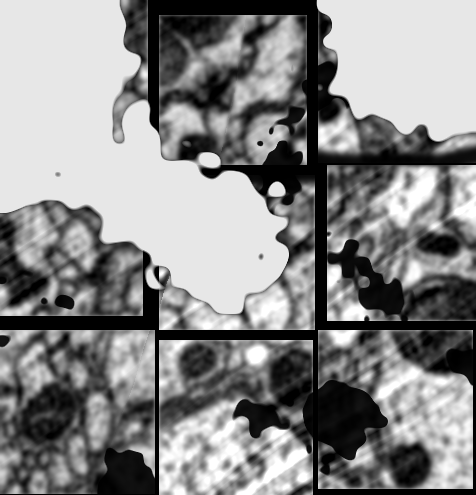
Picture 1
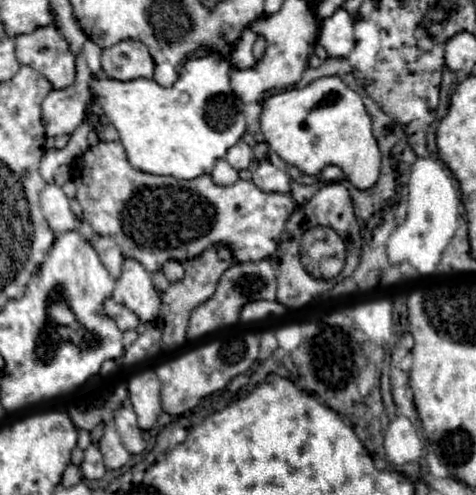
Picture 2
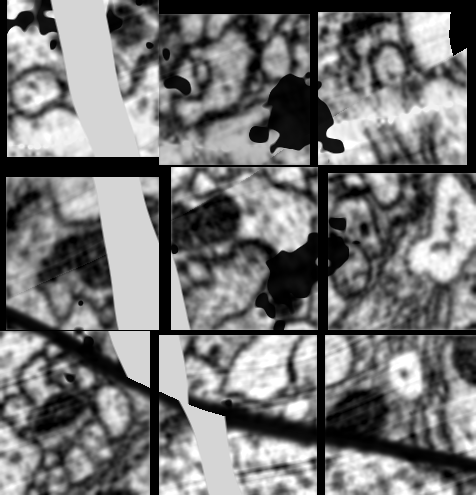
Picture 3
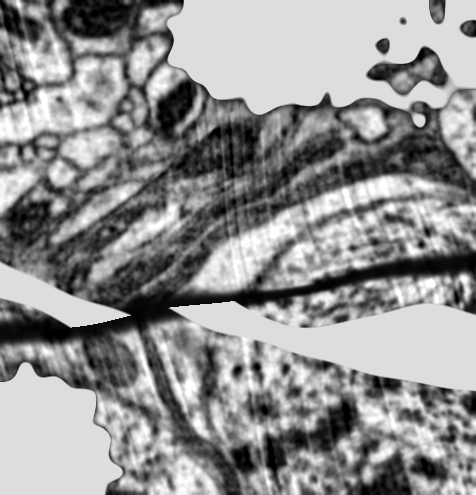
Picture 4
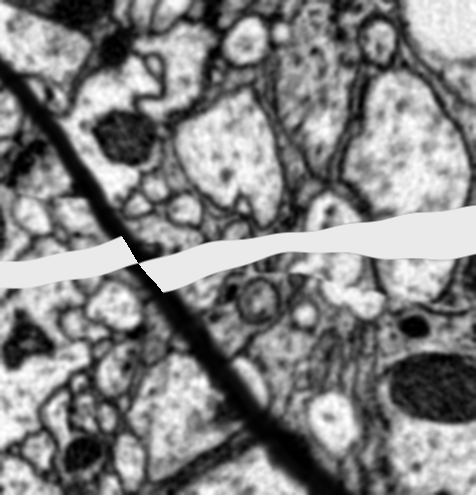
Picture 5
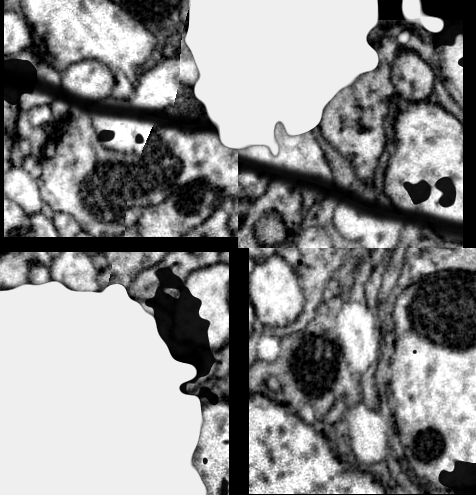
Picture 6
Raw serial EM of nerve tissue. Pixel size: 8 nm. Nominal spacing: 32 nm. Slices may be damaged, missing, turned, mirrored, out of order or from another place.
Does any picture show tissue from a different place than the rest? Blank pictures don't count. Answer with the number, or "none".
4

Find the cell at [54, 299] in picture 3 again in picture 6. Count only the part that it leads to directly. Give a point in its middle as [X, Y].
[68, 227]

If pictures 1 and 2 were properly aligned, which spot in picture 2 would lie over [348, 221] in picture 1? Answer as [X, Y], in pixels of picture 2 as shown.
[372, 271]

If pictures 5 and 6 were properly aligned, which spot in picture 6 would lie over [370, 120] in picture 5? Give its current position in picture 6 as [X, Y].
[404, 146]

